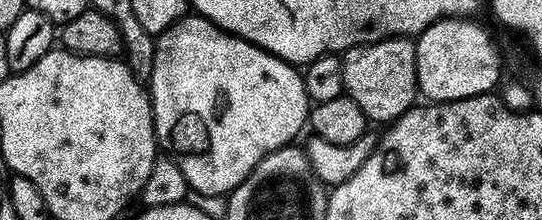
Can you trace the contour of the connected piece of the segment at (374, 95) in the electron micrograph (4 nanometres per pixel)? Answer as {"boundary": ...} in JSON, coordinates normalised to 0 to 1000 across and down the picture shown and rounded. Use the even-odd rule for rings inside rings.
{"boundary":[[[723,164],[712,182],[694,182],[688,200],[655,200],[629,255],[635,432],[662,464],[662,500],[670,500],[675,550],[697,545],[703,573],[716,573],[771,468],[773,423],[769,414],[769,341],[766,336],[768,241],[769,205],[756,168]]]}

